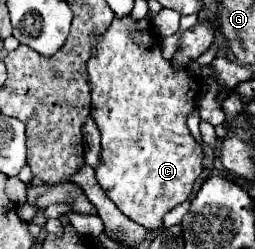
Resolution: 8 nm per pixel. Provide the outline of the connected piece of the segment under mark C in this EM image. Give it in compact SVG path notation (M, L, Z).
M122 17L122 19L114 19L112 25L108 27L108 31L104 35L100 35L96 39L96 51L98 55L92 57L88 61L88 77L90 77L90 87L92 87L92 117L100 129L102 135L102 151L100 151L100 163L94 167L96 171L96 181L100 183L100 187L104 189L104 193L112 199L112 203L120 209L122 215L126 215L128 219L132 219L134 223L142 225L146 231L156 231L164 225L164 215L168 211L172 211L176 205L188 201L192 189L194 189L194 181L198 179L198 175L202 173L202 147L200 143L190 135L188 127L186 127L186 117L196 111L196 95L202 87L202 81L190 77L186 71L172 71L170 61L166 61L160 53L160 39L156 41L154 35L154 27L150 21L142 19L142 21L132 21L130 17Z

